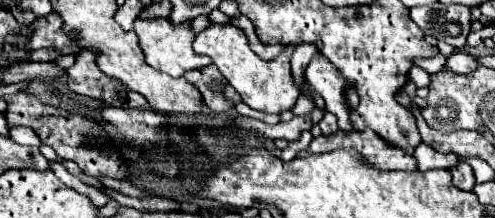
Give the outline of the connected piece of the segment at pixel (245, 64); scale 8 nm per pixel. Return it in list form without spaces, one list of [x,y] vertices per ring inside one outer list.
[[[213,24],[197,34],[193,42],[193,50],[197,54],[205,54],[213,60],[213,64],[221,70],[221,74],[231,82],[231,86],[239,92],[243,102],[253,110],[267,114],[281,114],[295,106],[301,90],[295,86],[291,74],[291,52],[283,52],[273,60],[261,60],[247,42],[247,36],[237,26],[221,26]]]

